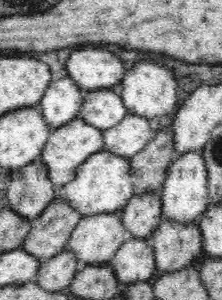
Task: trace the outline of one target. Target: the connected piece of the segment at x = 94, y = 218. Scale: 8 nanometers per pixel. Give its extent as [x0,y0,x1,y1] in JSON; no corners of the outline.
[67,213,130,266]

